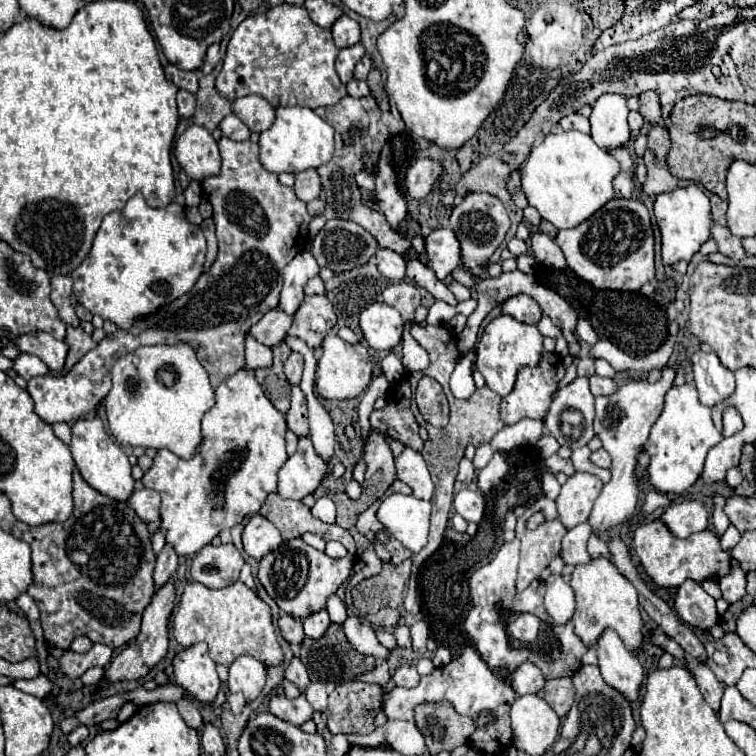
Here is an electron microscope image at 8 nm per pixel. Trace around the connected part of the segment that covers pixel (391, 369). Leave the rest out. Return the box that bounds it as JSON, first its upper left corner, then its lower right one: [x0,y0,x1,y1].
[382,353,404,385]

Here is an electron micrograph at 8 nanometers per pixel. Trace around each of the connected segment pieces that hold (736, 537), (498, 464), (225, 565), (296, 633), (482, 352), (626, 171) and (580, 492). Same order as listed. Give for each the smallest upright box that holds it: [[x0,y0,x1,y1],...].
[[722,525,740,549],[476,453,508,493],[190,543,244,589],[278,613,304,645],[476,315,542,397],[610,147,634,197],[556,473,602,529]]

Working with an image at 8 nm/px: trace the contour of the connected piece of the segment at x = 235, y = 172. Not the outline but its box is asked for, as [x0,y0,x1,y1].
[26,135,312,425]

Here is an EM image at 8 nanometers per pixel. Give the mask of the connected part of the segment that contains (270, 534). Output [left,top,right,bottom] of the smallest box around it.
[242,515,282,559]

